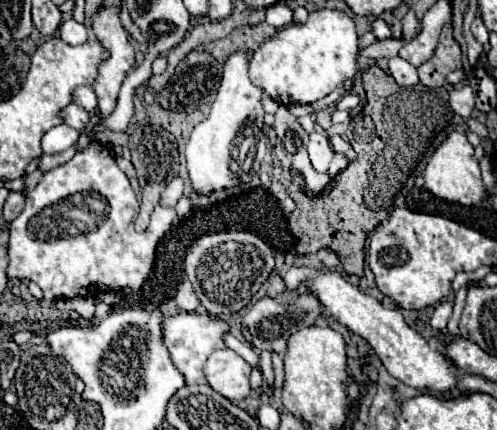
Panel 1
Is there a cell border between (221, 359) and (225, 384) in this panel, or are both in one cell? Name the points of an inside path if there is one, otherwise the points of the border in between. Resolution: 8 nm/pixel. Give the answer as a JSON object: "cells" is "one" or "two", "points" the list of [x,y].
{"cells":"one","points":[[229,366]]}

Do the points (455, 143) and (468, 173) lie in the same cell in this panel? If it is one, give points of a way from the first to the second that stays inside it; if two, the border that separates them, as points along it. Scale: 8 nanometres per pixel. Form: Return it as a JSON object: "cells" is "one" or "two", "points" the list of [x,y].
{"cells":"one","points":[[452,160]]}

